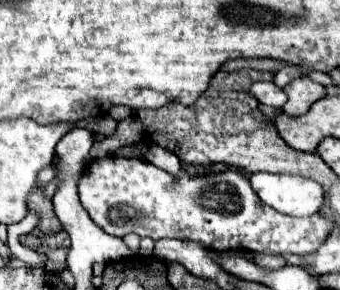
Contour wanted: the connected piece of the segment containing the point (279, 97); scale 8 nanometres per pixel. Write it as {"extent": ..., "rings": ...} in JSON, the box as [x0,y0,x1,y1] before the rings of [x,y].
{"extent":[250,81,286,109],"rings":[[[266,81],[254,83],[252,89],[250,89],[250,93],[252,93],[260,103],[270,105],[270,107],[274,107],[274,109],[280,109],[280,107],[286,103],[286,93],[284,93],[280,87],[276,87],[272,81],[270,81],[270,83],[266,83]]]}

